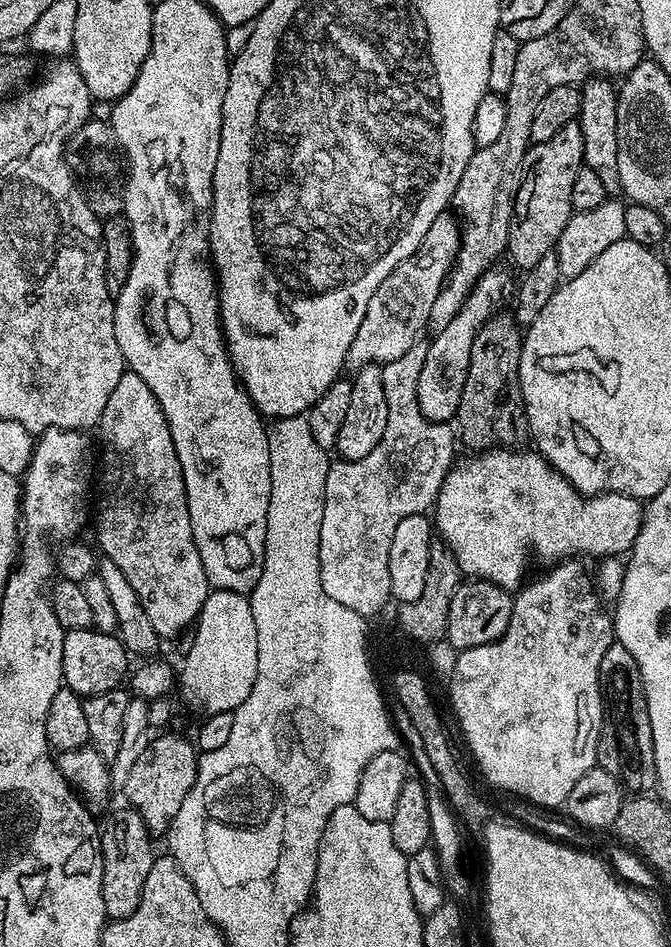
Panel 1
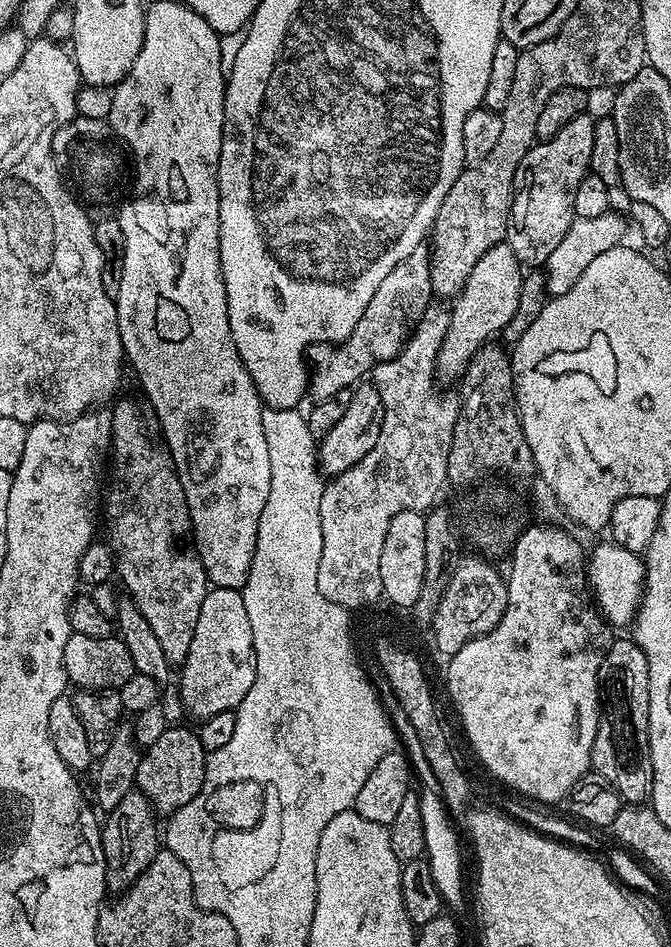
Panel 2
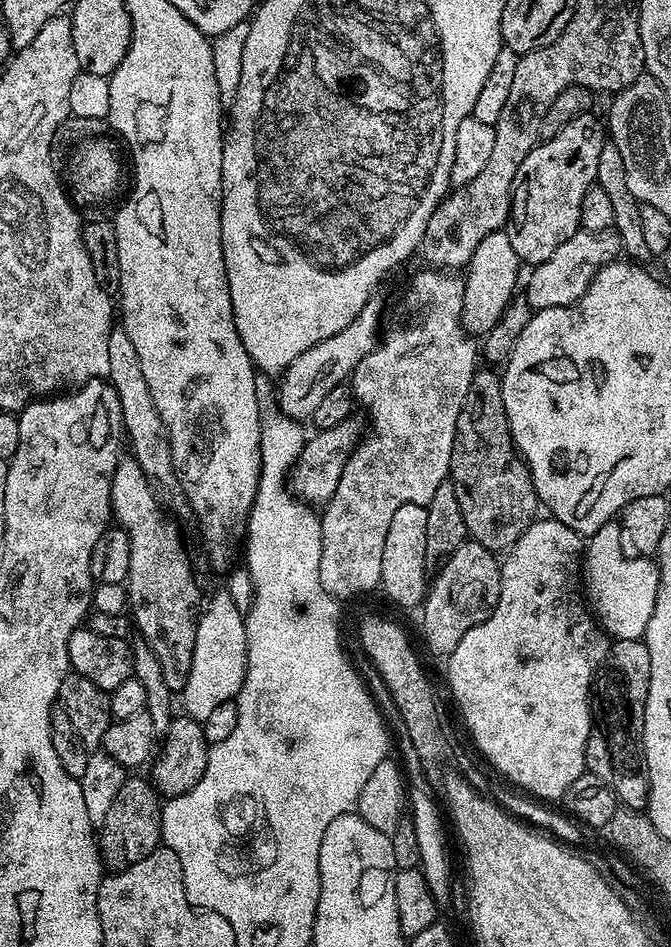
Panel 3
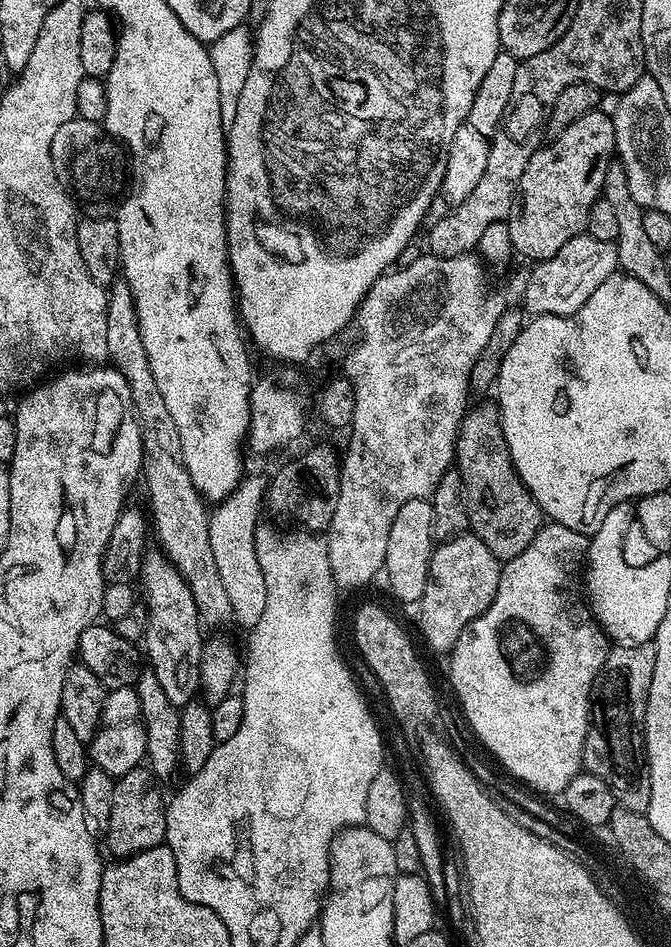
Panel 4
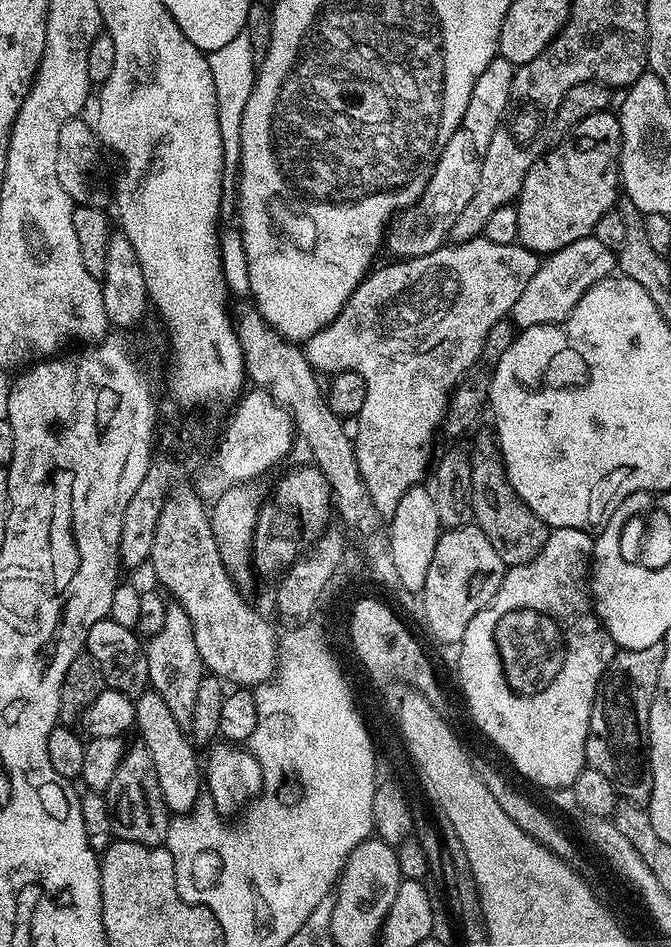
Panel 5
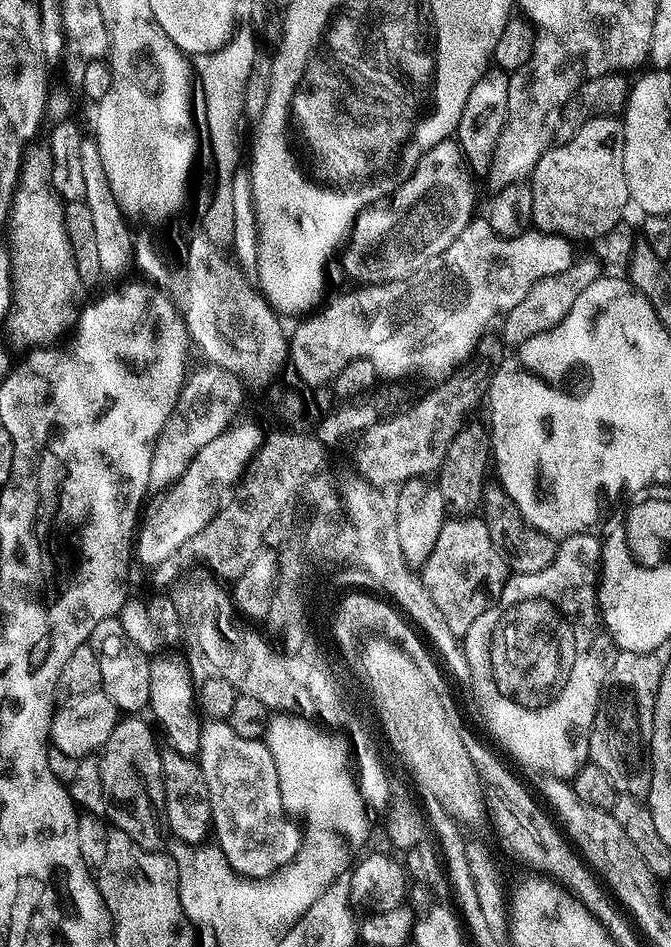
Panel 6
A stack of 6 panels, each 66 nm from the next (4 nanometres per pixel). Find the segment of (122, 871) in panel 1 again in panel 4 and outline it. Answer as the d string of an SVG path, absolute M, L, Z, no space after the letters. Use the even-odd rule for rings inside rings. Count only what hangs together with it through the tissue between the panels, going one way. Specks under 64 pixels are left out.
M141 766L119 777L113 786L112 809L106 843L113 857L127 858L135 852L159 848L165 843L165 797L160 797L158 781L147 767Z

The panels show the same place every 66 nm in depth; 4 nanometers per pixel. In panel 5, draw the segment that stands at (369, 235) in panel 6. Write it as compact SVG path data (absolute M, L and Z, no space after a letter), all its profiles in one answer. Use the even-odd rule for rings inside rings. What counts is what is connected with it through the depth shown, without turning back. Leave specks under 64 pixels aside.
M462 130L450 134L450 142L446 142L436 157L436 165L432 168L432 177L424 187L424 193L409 208L403 209L387 229L386 248L396 255L393 257L401 261L412 260L415 256L425 256L445 247L454 222L458 222L458 214L466 210L470 198L474 198L474 190L478 190L481 159L474 142L470 142L470 134Z

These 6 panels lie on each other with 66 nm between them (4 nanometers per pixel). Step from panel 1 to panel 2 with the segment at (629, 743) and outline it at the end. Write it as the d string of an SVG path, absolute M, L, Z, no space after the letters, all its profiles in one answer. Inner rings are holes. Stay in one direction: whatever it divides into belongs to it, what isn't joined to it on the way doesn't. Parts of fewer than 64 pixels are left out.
M613 639L602 666L596 671L596 683L600 693L600 721L592 747L591 771L606 778L619 794L624 804L644 804L652 795L652 759L648 737L648 715L650 714L650 682L648 681L648 659L636 645L635 639Z

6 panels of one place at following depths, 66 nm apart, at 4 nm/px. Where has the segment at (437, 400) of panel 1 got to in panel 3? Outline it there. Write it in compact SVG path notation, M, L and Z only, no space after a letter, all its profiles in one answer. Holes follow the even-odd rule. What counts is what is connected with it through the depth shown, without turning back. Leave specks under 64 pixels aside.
M507 231L491 232L486 234L486 238L482 238L482 242L478 242L478 250L474 250L470 258L464 280L464 301L460 321L464 323L465 332L487 334L494 322L502 318L502 314L517 295L516 283L519 280L521 283L522 280L520 268L522 269L522 261L518 254L514 254L514 246L510 246Z

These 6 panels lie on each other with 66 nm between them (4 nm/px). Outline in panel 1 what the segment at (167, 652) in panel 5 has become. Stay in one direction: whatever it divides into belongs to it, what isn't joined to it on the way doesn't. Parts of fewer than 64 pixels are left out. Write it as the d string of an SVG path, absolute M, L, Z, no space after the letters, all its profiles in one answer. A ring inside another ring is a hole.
M126 370L122 378L118 378L118 386L110 393L110 398L106 401L106 410L102 410L102 418L98 425L100 432L100 444L98 440L98 480L100 476L100 497L94 500L94 520L96 516L96 540L100 543L99 551L103 553L107 560L114 562L122 574L126 574L130 586L138 594L138 602L142 602L142 610L146 610L146 615L150 617L150 623L154 630L162 638L176 636L188 623L191 625L197 619L203 608L203 603L210 591L210 585L206 578L206 570L202 566L202 558L198 554L198 546L194 546L194 530L190 530L190 510L186 502L186 486L182 478L182 466L178 462L178 454L174 450L174 438L170 438L170 426L166 422L166 414L162 414L162 406L158 406L158 398L154 398L154 390L138 378L131 370Z

